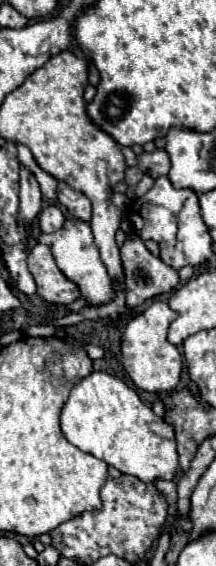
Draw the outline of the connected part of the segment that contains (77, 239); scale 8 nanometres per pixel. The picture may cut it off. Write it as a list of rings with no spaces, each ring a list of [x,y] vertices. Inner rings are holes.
[[[68,217],[62,225],[62,229],[50,233],[50,235],[40,235],[38,237],[40,243],[48,245],[52,249],[52,255],[56,259],[56,265],[58,269],[72,281],[78,285],[82,297],[86,299],[86,303],[92,307],[92,305],[108,305],[112,299],[114,299],[114,283],[112,283],[112,277],[108,273],[108,269],[104,269],[104,263],[100,261],[100,253],[94,245],[94,239],[92,239],[92,229],[88,223],[80,221],[80,219],[74,219],[74,217]]]

